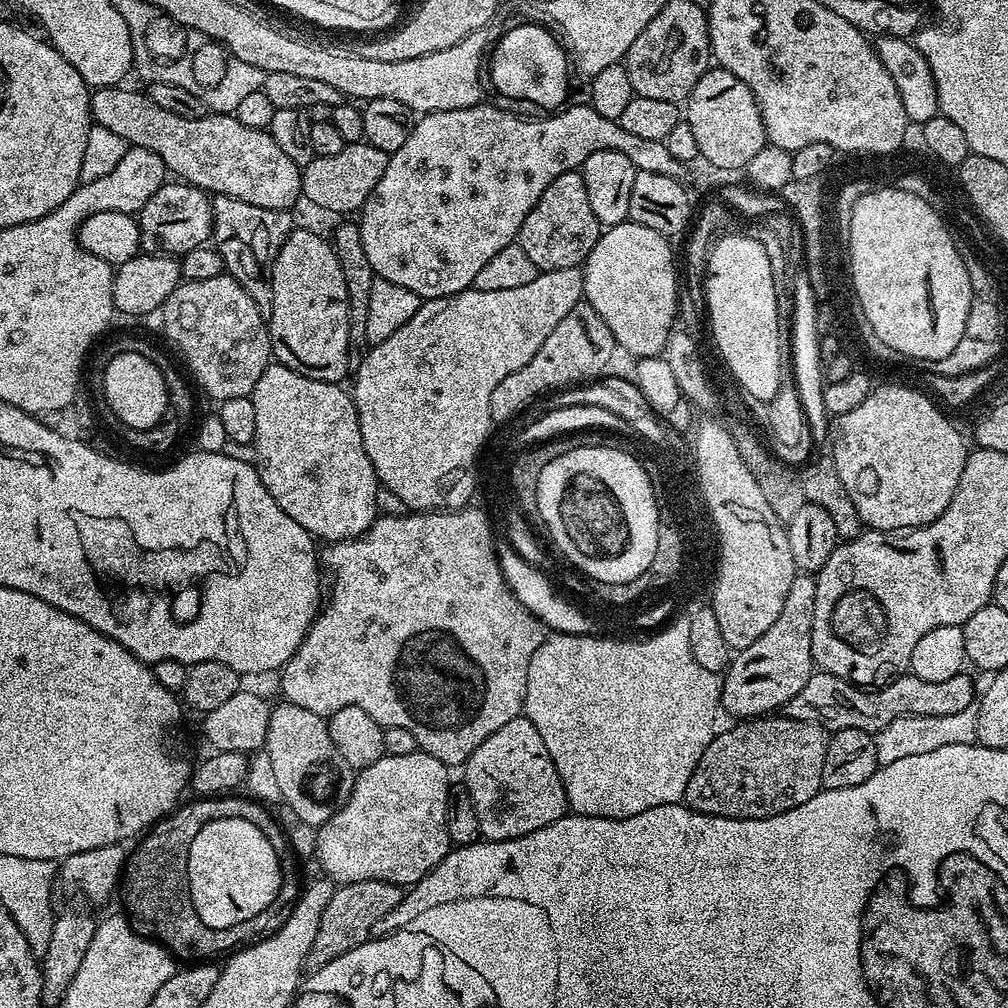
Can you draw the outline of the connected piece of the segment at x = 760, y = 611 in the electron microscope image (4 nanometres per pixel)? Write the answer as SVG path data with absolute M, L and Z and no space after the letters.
M764 495L758 496L758 500L736 500L736 504L728 504L726 508L710 506L712 513L716 515L716 524L719 525L722 534L719 544L719 558L722 559L723 572L721 573L720 588L716 592L716 609L718 626L722 626L722 634L728 637L728 647L732 650L749 648L782 614L782 606L786 603L786 594L790 594L790 586L798 575L798 569L794 558L790 554L790 542L785 521L770 510L770 502L766 502Z

